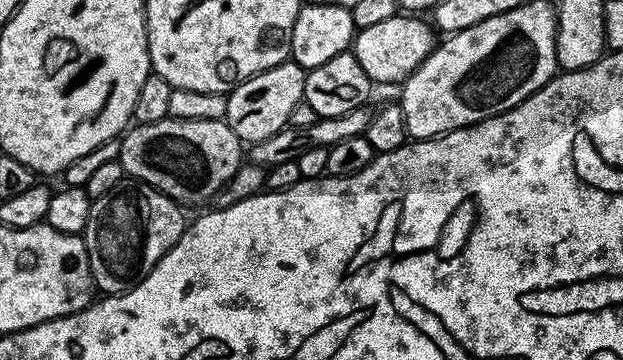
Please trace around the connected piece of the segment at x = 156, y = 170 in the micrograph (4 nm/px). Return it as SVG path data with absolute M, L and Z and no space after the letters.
M169 117L153 123L136 123L131 129L125 130L120 139L118 162L124 166L125 176L142 183L149 183L151 187L175 199L181 205L207 204L240 168L242 162L240 147L242 148L242 140L232 132L230 125L224 119L186 121Z

